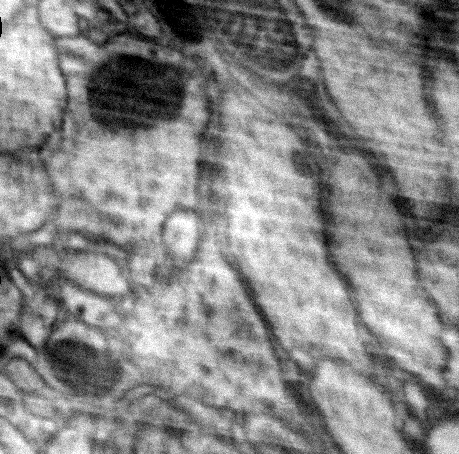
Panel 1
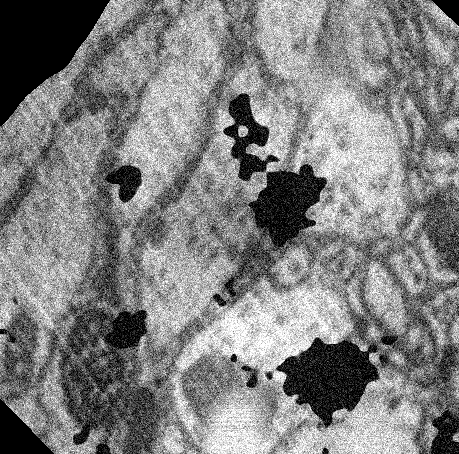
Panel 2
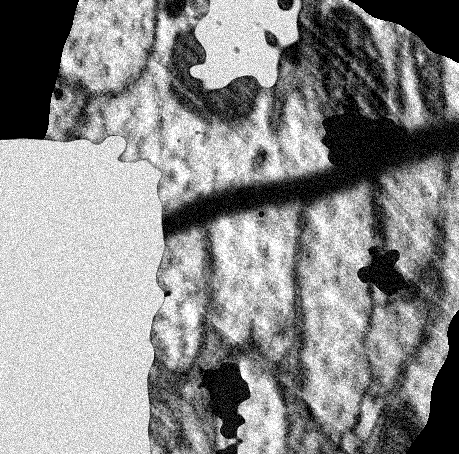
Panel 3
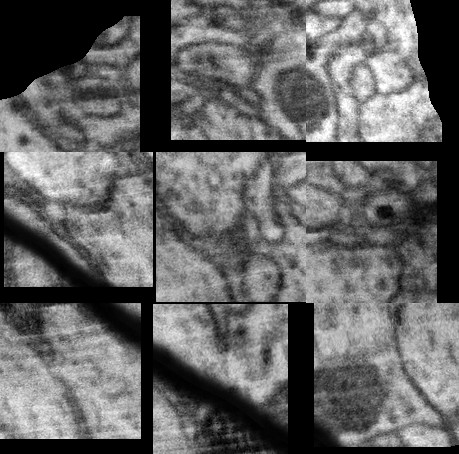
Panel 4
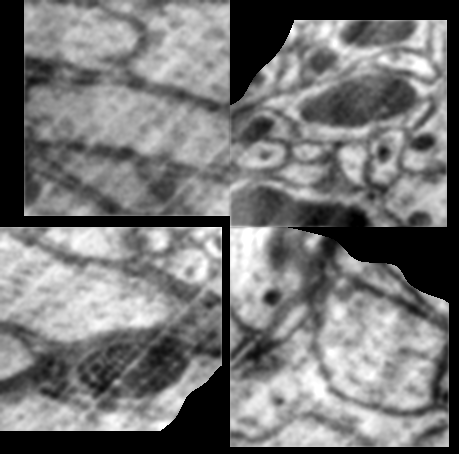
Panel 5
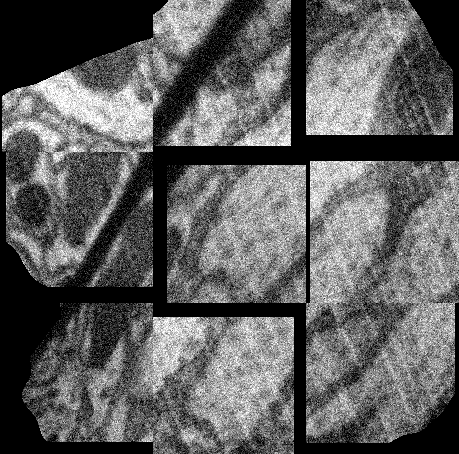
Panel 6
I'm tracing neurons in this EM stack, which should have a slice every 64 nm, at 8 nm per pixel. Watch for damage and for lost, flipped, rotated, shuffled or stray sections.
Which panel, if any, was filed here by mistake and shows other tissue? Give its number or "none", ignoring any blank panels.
none

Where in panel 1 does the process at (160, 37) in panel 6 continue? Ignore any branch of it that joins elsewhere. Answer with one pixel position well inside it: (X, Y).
(14, 90)

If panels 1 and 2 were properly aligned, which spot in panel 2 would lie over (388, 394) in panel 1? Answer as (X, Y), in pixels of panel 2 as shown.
(256, 3)

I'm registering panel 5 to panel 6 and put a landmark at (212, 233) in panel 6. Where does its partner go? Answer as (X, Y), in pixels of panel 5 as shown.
(196, 9)

